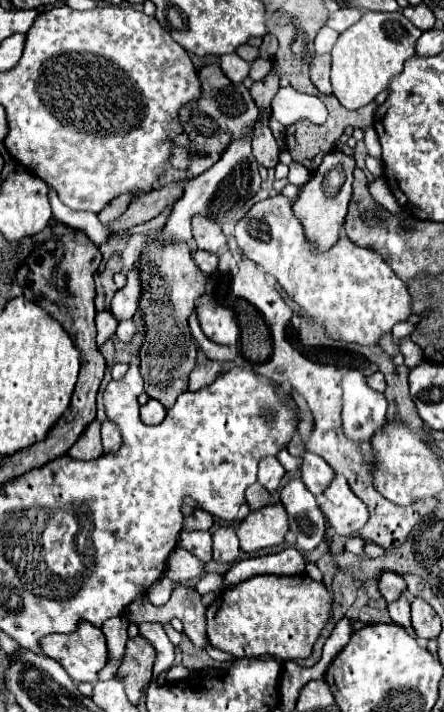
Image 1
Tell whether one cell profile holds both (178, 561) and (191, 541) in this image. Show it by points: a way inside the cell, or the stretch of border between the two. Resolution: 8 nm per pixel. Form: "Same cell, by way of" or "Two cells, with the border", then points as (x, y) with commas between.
Two cells, with the border (178, 547), (184, 548), (187, 552), (201, 560), (201, 562), (206, 563)

